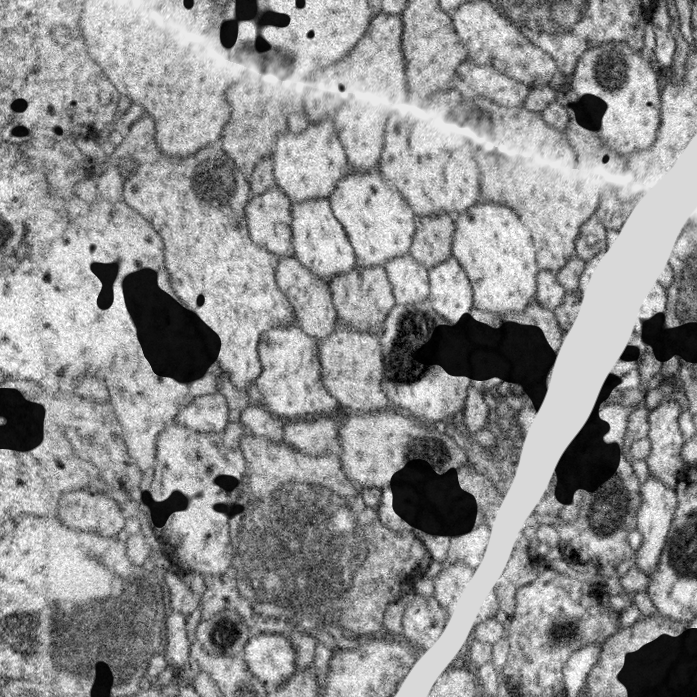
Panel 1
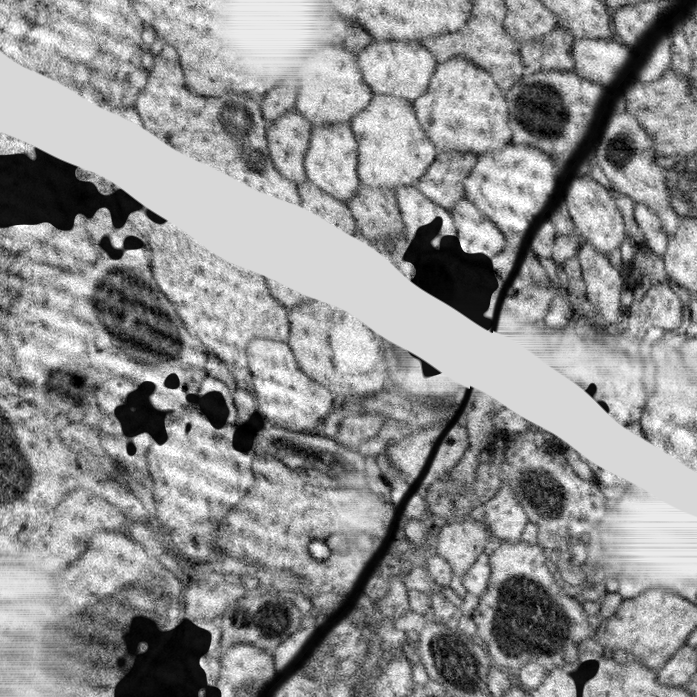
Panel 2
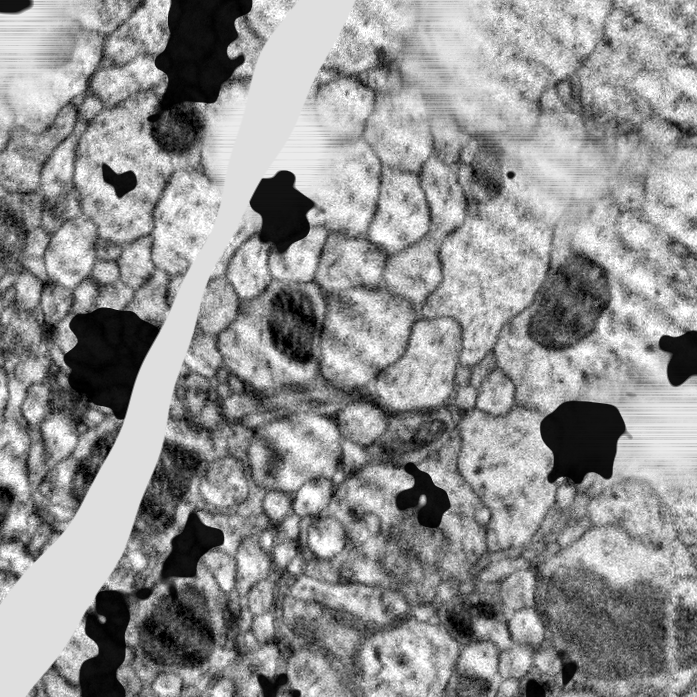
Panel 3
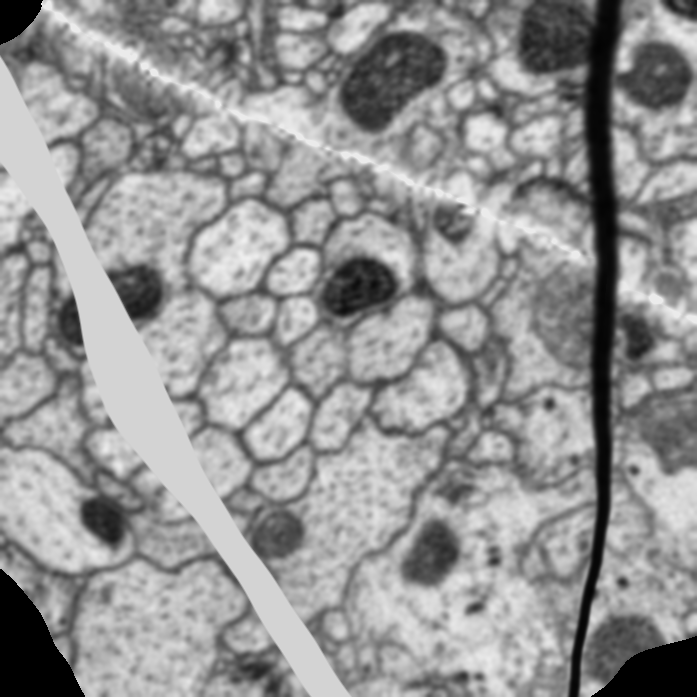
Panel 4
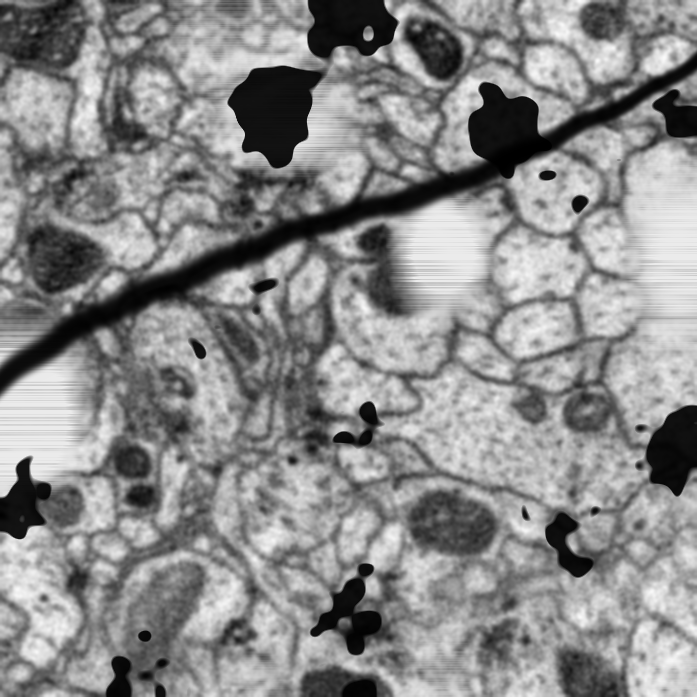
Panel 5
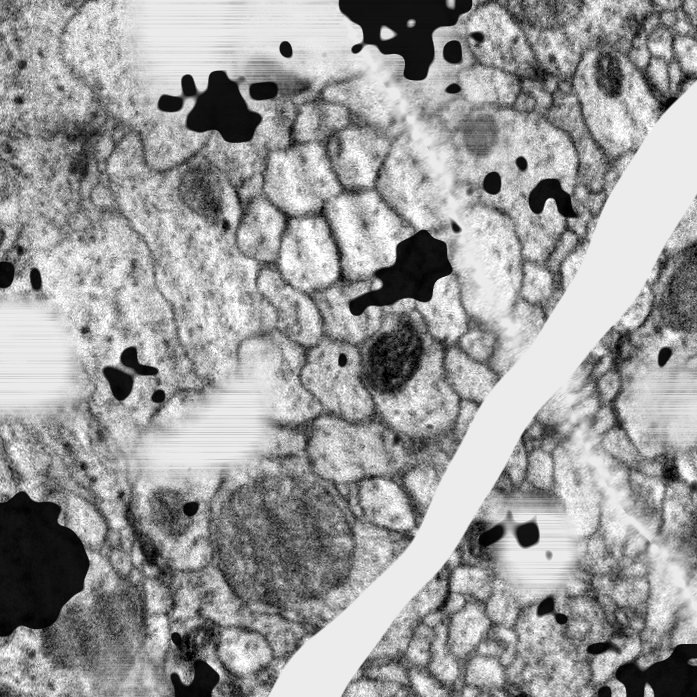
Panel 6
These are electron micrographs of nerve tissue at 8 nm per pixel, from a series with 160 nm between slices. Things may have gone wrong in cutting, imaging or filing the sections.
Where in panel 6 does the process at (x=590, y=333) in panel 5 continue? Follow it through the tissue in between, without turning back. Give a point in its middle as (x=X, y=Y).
(x=298, y=179)

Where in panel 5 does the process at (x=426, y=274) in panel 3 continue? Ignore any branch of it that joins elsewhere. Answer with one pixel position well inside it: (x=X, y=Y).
(x=477, y=349)

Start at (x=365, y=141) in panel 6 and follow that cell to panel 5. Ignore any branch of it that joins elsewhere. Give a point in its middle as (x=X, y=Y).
(x=605, y=237)

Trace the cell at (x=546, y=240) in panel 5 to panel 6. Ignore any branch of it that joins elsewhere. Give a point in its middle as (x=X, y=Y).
(x=376, y=239)

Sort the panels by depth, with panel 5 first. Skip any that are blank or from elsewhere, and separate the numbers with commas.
5, 2, 3, 4, 1, 6

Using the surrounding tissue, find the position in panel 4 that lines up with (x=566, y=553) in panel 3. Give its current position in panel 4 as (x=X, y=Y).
(x=621, y=441)

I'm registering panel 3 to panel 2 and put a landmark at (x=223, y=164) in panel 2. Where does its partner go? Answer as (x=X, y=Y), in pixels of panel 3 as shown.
(x=511, y=196)

